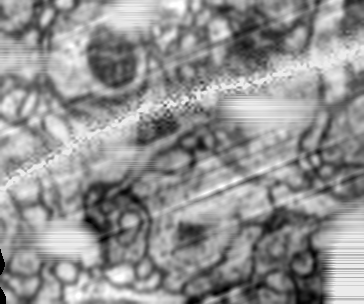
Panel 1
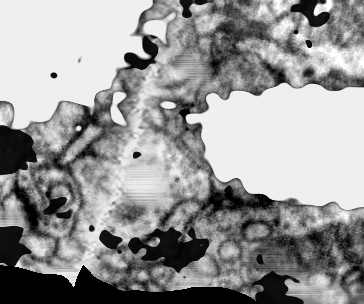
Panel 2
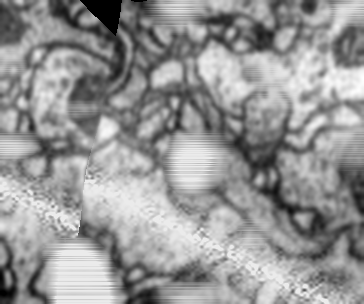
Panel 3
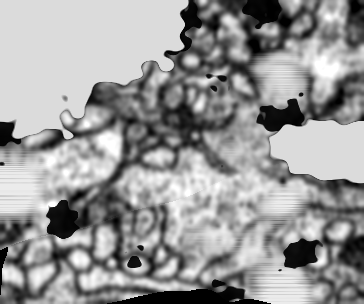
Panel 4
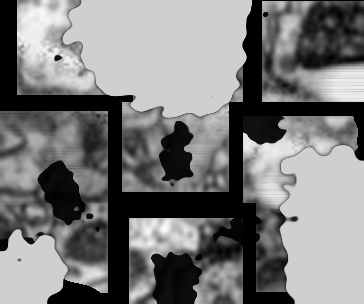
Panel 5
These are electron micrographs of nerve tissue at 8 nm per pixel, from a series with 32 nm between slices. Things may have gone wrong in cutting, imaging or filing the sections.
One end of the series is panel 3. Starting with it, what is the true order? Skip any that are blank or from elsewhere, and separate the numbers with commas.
3, 4, 1, 2, 5

